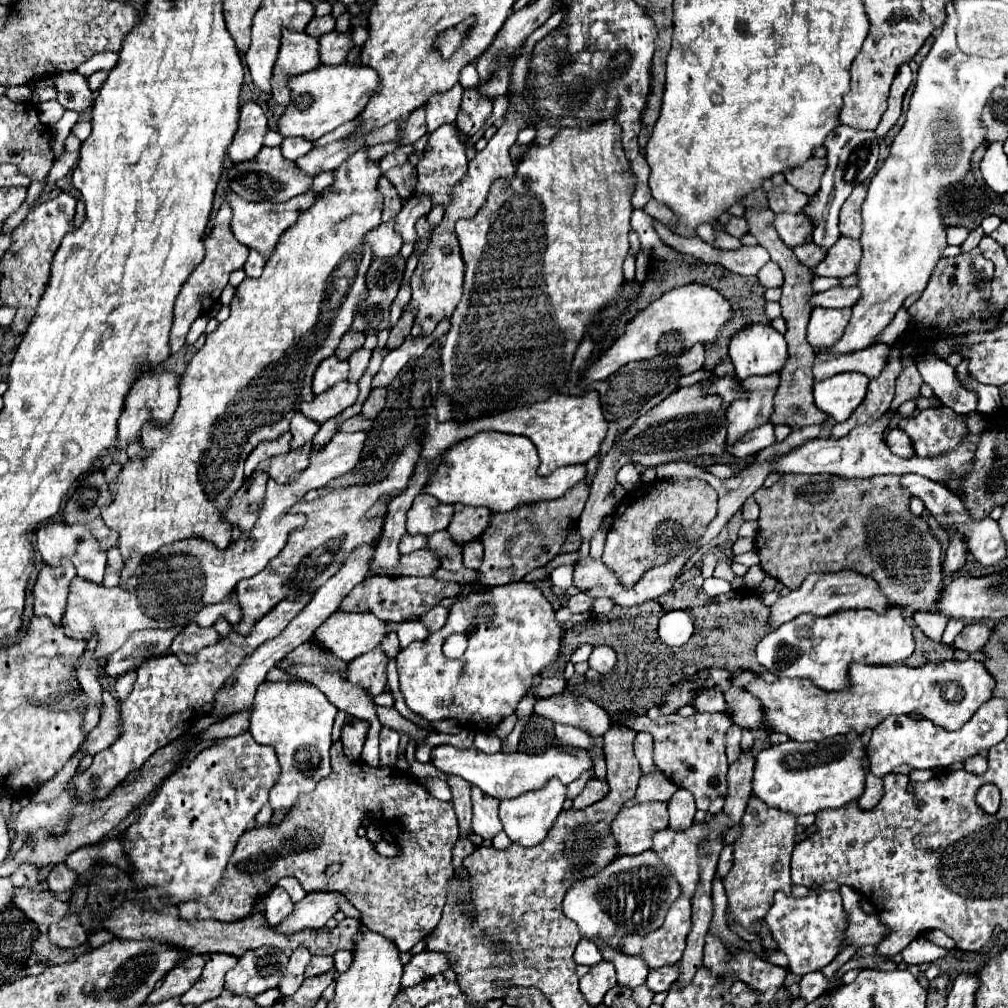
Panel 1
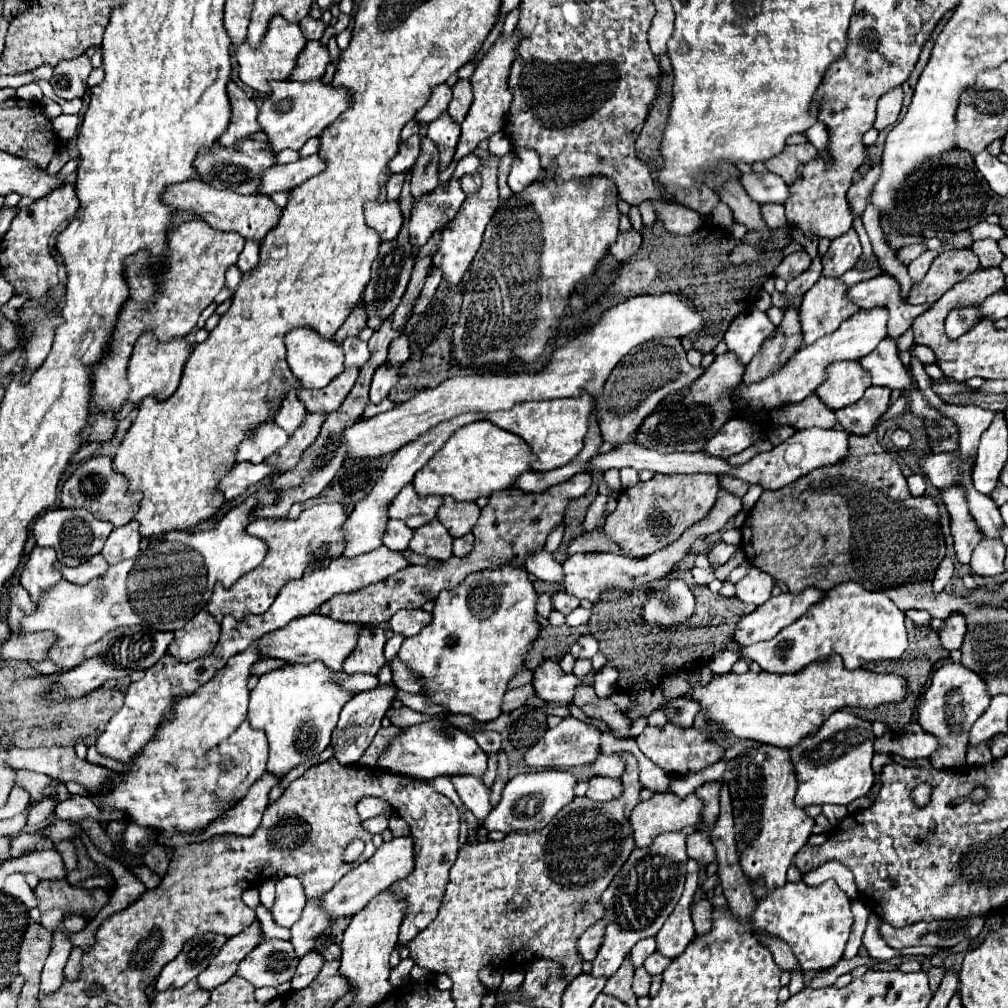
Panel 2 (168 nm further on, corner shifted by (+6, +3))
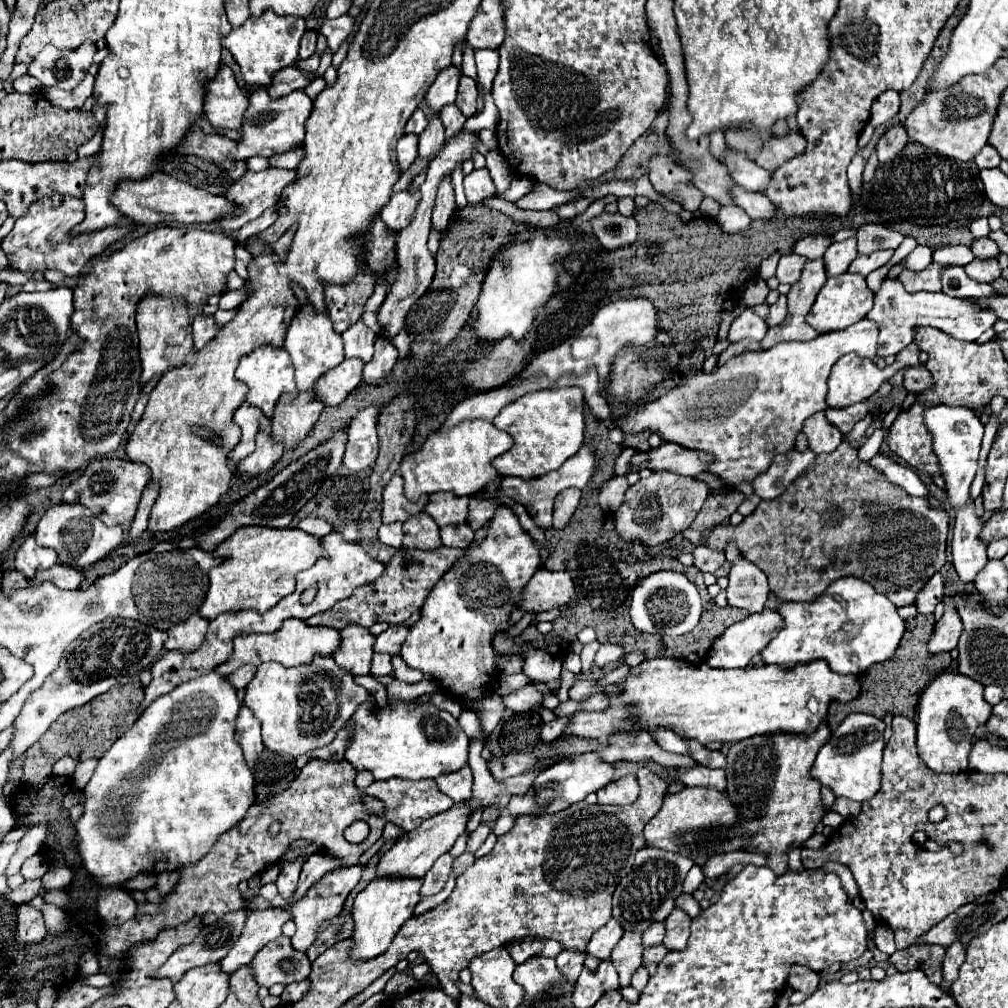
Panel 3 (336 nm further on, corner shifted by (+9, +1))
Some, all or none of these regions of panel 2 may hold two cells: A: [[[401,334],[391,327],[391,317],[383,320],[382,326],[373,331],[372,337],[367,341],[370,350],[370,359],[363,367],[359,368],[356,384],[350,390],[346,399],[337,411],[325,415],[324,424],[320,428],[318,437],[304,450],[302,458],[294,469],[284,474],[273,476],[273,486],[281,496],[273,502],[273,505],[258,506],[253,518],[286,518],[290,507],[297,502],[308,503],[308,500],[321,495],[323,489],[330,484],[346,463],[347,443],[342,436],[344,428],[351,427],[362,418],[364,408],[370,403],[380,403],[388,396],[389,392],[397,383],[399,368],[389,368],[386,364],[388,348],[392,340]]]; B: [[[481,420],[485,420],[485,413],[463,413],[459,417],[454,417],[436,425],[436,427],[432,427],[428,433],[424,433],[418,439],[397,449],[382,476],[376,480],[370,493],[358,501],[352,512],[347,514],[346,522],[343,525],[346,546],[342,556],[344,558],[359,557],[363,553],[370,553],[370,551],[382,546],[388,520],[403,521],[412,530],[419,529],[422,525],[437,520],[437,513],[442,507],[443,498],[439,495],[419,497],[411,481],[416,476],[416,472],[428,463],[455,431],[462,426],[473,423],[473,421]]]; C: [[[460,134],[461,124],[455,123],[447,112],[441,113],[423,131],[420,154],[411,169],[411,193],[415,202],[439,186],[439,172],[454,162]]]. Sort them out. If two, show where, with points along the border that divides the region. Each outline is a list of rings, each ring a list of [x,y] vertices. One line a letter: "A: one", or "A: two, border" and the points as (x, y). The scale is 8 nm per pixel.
A: two, border (385, 364), (382, 364), (372, 375), (368, 390), (369, 401)
B: two, border (410, 484), (406, 484), (389, 502), (387, 507), (387, 517), (389, 519)
C: two, border (422, 134), (429, 138), (437, 150), (436, 168), (438, 172)

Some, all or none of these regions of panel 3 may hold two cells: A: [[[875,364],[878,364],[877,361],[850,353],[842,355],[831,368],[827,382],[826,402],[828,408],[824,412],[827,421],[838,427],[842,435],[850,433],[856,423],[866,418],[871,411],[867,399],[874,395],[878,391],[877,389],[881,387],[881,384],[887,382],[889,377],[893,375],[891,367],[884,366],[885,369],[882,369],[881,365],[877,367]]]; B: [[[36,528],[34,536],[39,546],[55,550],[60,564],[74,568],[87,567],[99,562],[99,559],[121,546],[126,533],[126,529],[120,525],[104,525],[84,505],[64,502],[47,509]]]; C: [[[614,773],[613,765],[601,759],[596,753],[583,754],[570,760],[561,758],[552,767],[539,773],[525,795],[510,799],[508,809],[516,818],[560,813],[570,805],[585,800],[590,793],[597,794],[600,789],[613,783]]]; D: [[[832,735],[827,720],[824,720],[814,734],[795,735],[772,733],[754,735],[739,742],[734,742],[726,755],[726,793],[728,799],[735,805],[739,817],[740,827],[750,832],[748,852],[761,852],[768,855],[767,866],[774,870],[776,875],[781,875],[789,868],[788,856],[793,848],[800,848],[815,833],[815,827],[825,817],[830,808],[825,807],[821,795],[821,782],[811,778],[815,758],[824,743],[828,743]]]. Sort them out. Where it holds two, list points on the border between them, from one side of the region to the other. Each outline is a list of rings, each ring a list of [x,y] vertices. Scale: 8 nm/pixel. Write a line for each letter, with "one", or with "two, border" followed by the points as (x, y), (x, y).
A: two, border (867, 401), (862, 400), (841, 408), (828, 407)
B: one
C: one
D: one

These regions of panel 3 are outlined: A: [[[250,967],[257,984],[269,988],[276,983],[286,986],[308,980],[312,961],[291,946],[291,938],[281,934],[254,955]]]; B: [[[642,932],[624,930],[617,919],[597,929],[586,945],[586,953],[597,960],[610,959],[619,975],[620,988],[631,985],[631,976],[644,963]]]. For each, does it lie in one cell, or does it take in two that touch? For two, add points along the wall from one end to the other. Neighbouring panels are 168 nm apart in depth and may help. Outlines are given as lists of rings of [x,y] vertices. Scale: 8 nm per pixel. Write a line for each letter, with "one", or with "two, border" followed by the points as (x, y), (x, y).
A: one
B: two, border (624, 930), (622, 936), (612, 948), (609, 955), (610, 958)

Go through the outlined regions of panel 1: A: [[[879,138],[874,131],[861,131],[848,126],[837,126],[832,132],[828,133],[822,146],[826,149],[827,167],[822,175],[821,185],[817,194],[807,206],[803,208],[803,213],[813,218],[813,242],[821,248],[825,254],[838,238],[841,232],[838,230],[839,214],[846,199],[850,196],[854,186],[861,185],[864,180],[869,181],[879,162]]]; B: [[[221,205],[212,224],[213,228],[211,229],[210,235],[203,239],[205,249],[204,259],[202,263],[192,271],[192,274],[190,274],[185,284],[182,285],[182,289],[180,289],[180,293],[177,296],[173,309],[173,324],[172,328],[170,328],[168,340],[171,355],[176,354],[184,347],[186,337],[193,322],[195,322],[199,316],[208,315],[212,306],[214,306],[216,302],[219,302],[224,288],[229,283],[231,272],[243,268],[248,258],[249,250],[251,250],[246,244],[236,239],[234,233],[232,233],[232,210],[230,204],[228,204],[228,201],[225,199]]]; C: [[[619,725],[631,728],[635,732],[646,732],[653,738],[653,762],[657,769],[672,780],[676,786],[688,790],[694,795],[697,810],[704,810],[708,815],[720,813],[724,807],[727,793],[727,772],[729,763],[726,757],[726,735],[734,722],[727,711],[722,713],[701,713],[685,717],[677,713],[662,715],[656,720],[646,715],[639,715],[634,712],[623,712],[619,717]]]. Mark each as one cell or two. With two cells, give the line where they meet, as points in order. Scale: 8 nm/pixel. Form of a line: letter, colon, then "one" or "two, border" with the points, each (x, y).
A: one
B: one
C: one

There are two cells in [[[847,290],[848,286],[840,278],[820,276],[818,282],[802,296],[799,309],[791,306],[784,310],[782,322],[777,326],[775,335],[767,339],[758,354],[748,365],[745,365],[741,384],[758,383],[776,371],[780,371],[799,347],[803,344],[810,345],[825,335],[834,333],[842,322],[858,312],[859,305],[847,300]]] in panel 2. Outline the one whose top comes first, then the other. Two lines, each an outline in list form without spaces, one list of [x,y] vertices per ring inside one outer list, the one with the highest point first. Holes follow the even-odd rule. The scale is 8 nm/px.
[[[822,277],[802,296],[799,319],[803,344],[810,345],[830,335],[842,322],[859,311],[859,305],[847,300],[848,286],[840,278]]]
[[[794,306],[787,307],[782,322],[775,330],[775,335],[767,339],[758,354],[745,365],[741,384],[758,383],[780,371],[802,345],[803,333],[799,310]]]

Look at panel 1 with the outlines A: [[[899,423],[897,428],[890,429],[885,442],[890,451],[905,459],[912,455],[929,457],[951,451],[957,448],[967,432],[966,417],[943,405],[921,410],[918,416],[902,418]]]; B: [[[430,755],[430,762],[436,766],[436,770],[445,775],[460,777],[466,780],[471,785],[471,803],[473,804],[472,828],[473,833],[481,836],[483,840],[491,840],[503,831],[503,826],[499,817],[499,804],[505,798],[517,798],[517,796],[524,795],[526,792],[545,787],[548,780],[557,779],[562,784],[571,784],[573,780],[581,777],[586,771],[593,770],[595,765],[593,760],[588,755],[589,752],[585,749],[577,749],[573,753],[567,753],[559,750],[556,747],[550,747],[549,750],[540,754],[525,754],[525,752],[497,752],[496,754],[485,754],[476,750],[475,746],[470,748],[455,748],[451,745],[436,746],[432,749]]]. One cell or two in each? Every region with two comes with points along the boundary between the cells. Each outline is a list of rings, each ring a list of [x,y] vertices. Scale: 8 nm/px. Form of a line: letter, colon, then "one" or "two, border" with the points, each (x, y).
A: two, border (897, 428), (899, 427), (909, 437), (915, 454)
B: two, border (471, 786), (475, 785), (488, 795), (501, 800)

